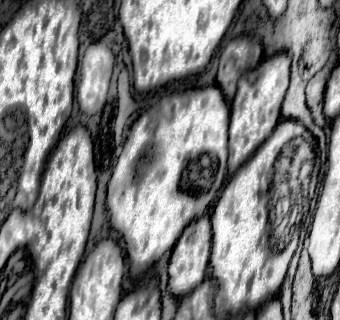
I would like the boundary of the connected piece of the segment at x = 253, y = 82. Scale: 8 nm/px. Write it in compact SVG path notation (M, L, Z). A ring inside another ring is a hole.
M286 52L264 58L264 62L256 70L246 72L240 78L238 92L232 102L232 114L230 114L230 148L228 148L230 150L230 158L228 158L230 174L234 174L258 150L258 146L276 128L284 94L288 88L288 78L290 78L290 56Z

